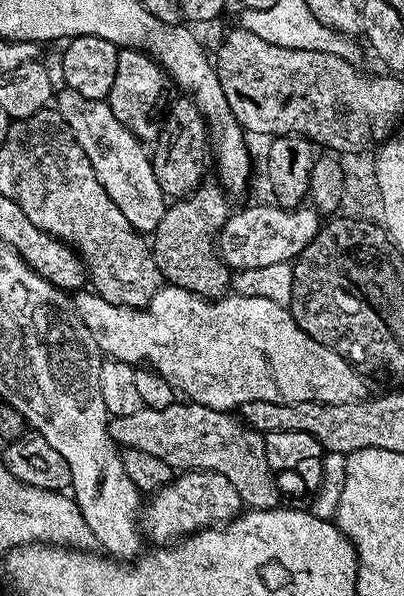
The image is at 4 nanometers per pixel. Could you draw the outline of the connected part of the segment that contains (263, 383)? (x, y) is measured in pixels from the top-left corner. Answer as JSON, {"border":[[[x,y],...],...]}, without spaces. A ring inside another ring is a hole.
{"border":[[[164,283],[161,284],[160,289],[154,295],[154,299],[150,299],[148,306],[142,309],[118,307],[114,303],[106,303],[106,299],[102,299],[94,291],[77,292],[74,297],[74,304],[76,307],[76,314],[82,319],[82,323],[86,323],[86,327],[90,327],[90,335],[94,335],[94,343],[98,343],[101,354],[103,354],[105,358],[121,361],[122,363],[126,363],[133,367],[140,367],[146,363],[147,368],[153,369],[158,375],[162,375],[162,379],[166,379],[170,382],[170,384],[183,394],[183,396],[185,393],[185,395],[188,396],[185,398],[187,398],[189,402],[198,405],[205,405],[211,409],[232,411],[251,401],[286,403],[287,405],[306,403],[307,401],[321,401],[322,403],[337,405],[338,403],[362,401],[369,396],[368,389],[364,386],[363,379],[360,378],[361,370],[357,368],[357,366],[351,365],[351,363],[342,355],[330,351],[330,347],[326,347],[314,339],[310,339],[310,335],[306,335],[306,331],[302,331],[302,327],[296,325],[296,321],[287,308],[279,306],[278,303],[271,302],[269,299],[225,295],[218,298],[216,301],[206,301],[203,297],[194,295],[182,287]]]}

